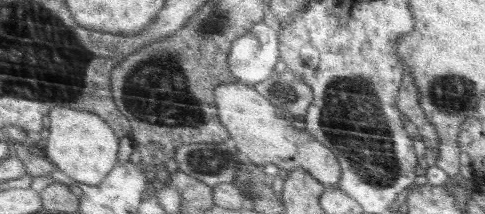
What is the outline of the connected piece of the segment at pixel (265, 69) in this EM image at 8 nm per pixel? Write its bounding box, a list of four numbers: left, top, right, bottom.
[229,20,280,87]

